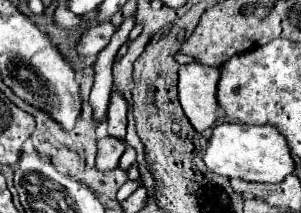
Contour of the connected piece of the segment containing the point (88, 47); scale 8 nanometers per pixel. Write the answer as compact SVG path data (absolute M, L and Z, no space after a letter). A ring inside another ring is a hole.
M102 22L90 30L84 30L84 34L80 36L80 40L76 42L76 50L82 56L90 56L90 54L98 54L102 48L108 46L112 34L114 34L114 24L112 22Z

